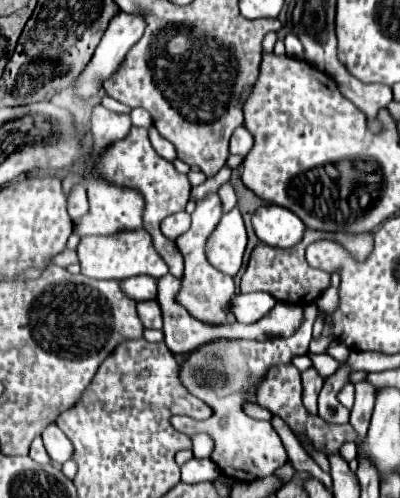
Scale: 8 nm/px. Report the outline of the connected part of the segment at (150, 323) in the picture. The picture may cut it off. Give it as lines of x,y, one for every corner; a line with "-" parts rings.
155,300
139,302
137,304
137,314
139,314
139,320
141,320
143,328
161,330
161,326
163,326
163,322
161,322
161,310
159,310
159,304

